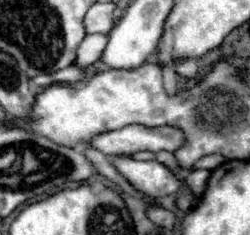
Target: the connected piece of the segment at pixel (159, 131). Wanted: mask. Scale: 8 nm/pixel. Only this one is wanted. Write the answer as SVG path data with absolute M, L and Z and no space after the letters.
M132 124L108 134L100 134L92 138L90 144L108 156L132 156L140 150L176 152L186 144L186 134L180 128L172 126L146 128Z

